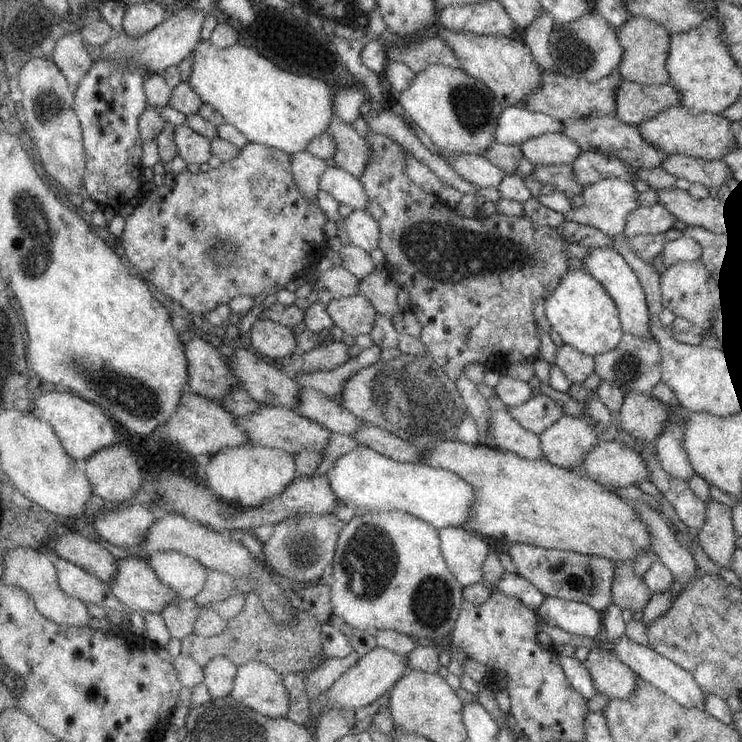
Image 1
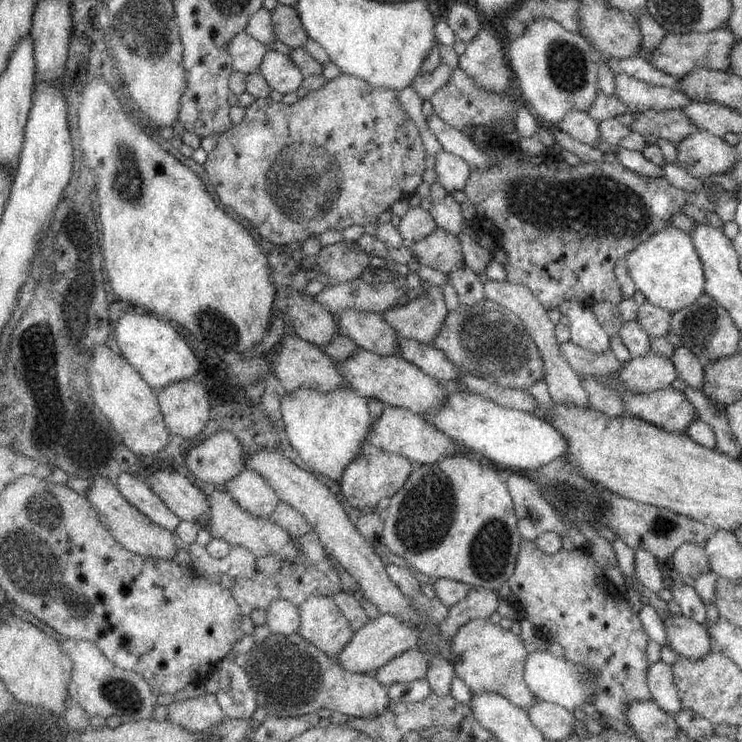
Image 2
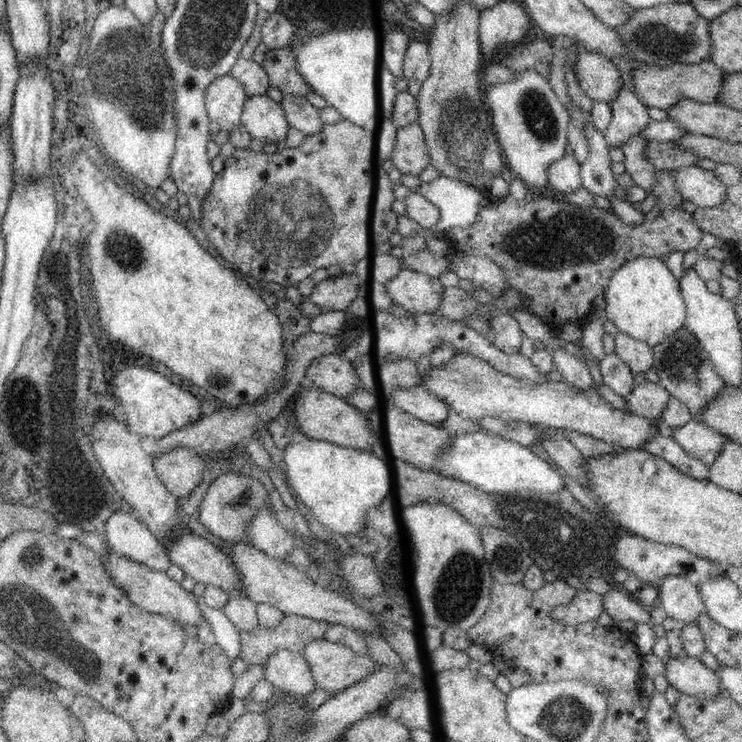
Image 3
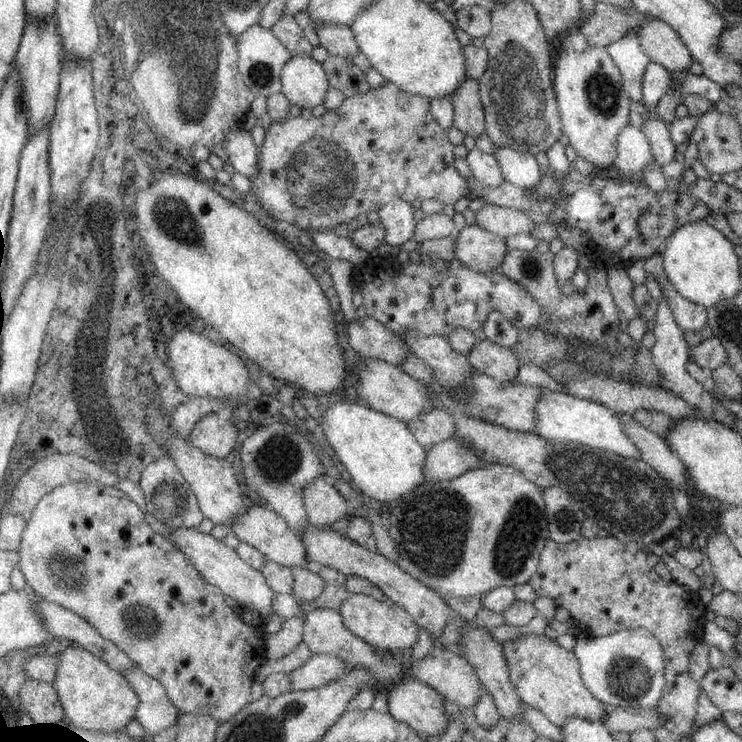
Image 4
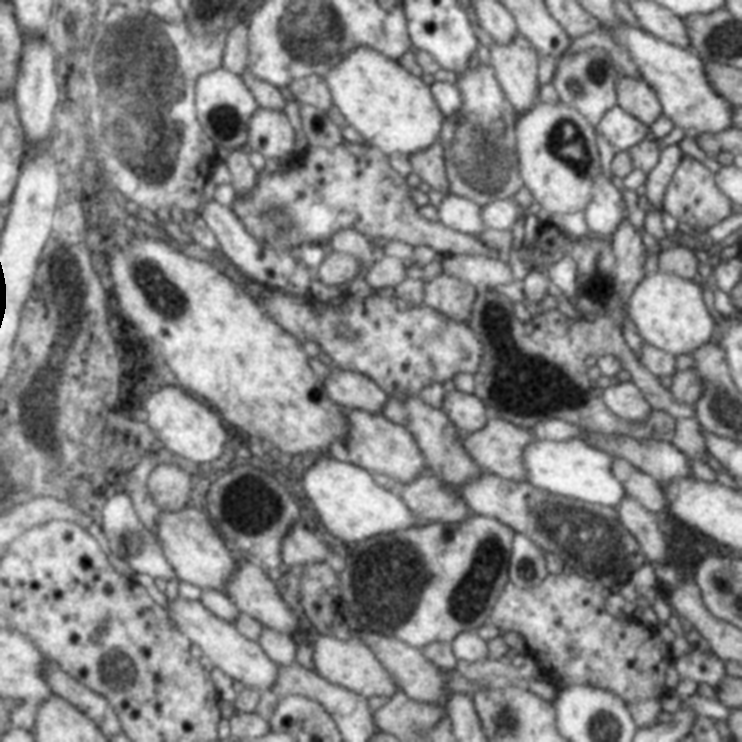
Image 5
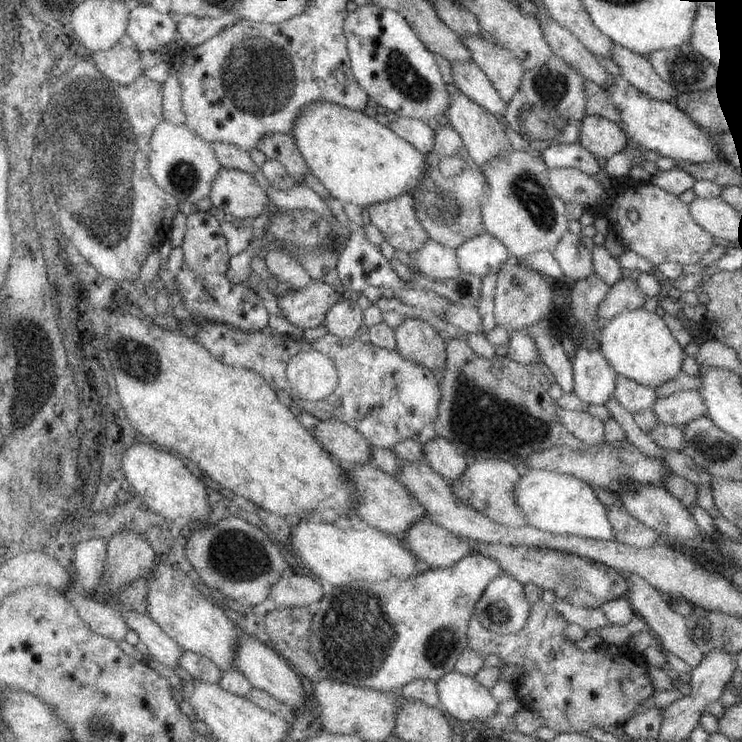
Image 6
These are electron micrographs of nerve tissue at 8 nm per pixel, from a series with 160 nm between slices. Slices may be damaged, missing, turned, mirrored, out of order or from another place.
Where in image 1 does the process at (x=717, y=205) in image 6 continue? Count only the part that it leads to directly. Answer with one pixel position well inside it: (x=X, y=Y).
(x=605, y=205)

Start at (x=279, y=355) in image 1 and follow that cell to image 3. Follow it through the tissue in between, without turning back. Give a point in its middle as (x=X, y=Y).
(x=335, y=294)

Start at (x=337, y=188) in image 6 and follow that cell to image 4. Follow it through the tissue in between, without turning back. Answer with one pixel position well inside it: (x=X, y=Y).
(x=408, y=42)

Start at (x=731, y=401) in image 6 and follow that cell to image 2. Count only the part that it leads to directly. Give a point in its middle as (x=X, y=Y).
(x=736, y=295)

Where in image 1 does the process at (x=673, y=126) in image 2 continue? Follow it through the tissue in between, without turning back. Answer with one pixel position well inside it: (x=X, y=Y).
(x=560, y=176)

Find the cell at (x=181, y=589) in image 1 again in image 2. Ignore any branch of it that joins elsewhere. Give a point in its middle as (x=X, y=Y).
(x=253, y=496)

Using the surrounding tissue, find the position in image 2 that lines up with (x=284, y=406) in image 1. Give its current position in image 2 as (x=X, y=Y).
(x=354, y=340)

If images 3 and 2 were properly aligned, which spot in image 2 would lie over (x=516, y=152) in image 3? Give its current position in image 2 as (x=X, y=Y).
(x=555, y=116)

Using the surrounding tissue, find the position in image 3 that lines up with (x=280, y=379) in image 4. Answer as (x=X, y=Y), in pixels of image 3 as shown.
(x=253, y=423)

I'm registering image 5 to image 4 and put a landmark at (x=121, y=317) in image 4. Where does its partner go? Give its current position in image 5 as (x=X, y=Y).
(x=80, y=363)

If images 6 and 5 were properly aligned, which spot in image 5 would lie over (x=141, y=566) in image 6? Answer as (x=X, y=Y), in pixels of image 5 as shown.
(x=169, y=513)

